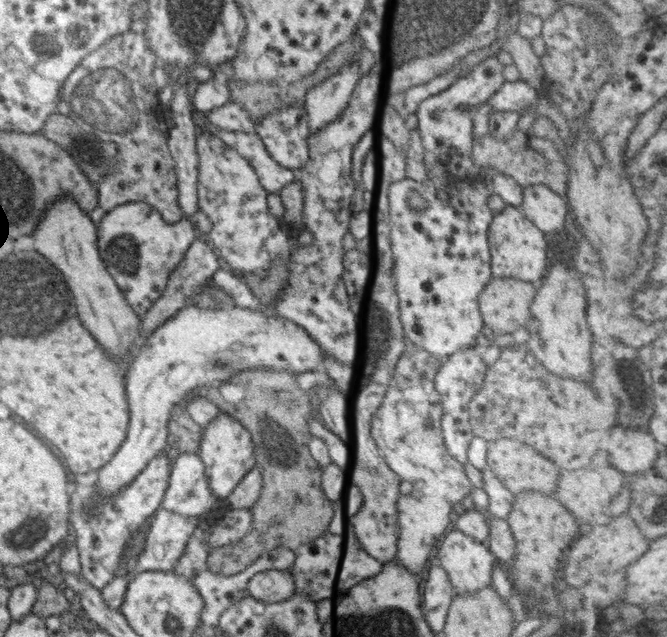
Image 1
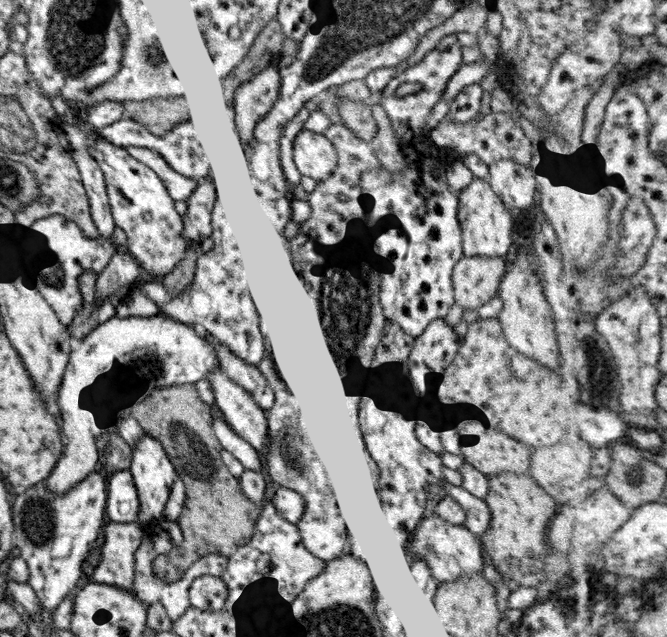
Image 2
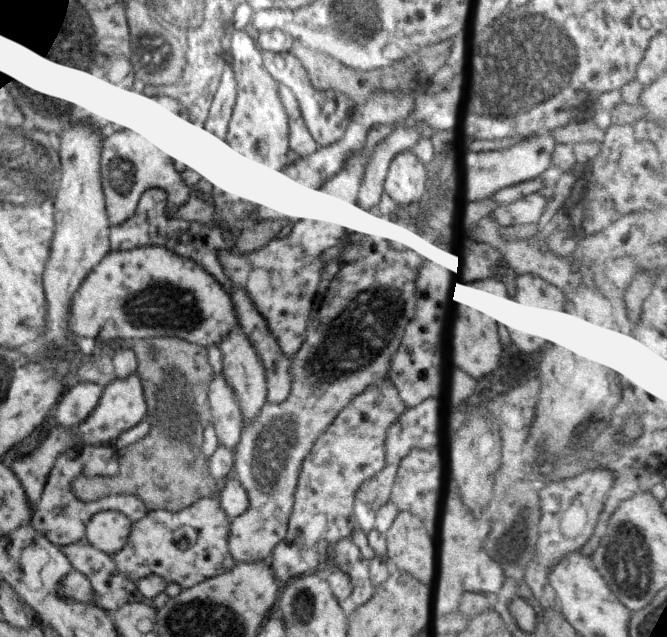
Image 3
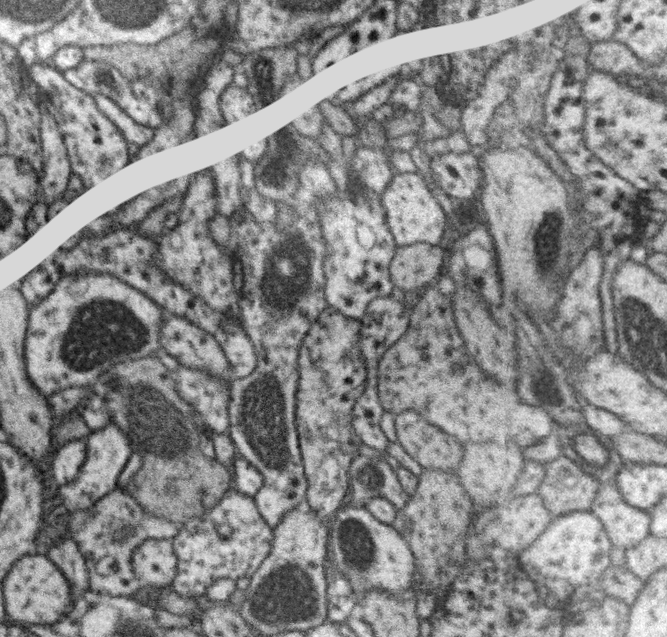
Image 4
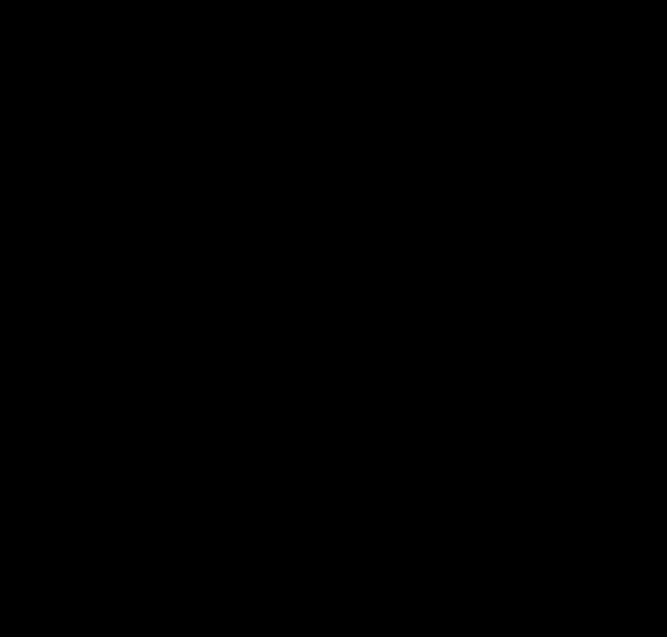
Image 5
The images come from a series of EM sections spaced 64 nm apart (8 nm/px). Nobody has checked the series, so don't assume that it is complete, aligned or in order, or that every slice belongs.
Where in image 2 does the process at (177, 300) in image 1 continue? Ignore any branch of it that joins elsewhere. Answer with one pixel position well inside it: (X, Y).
(123, 269)

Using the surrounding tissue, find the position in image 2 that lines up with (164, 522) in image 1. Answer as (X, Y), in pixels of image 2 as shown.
(110, 533)

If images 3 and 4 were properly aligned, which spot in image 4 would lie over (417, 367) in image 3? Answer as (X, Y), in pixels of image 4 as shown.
(345, 287)

